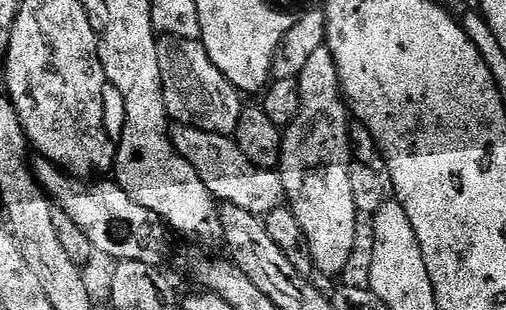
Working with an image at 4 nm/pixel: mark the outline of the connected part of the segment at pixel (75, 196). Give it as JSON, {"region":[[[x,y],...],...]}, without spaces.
{"region":[[[39,158],[34,161],[33,171],[44,192],[52,201],[85,230],[92,249],[112,256],[112,261],[136,260],[146,264],[162,265],[163,255],[167,252],[168,229],[157,214],[145,210],[125,194],[125,190],[114,182],[108,184],[82,184],[71,176],[66,176],[54,160]]]}

